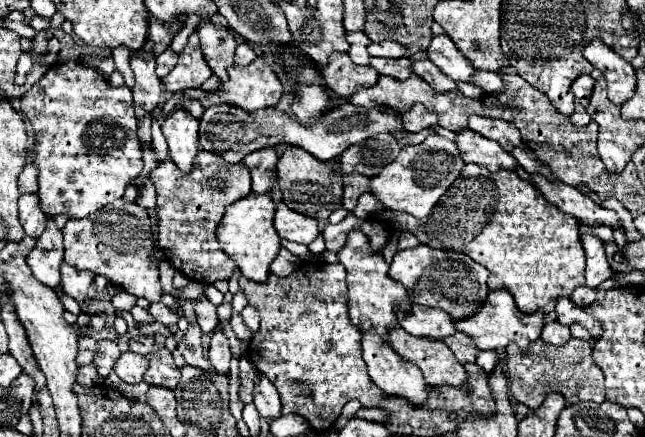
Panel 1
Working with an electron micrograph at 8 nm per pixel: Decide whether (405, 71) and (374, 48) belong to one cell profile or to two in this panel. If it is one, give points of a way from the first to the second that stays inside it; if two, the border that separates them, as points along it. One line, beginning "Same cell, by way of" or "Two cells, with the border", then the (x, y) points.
Two cells, with the border (372, 58), (387, 58), (388, 60), (395, 60), (406, 56)

